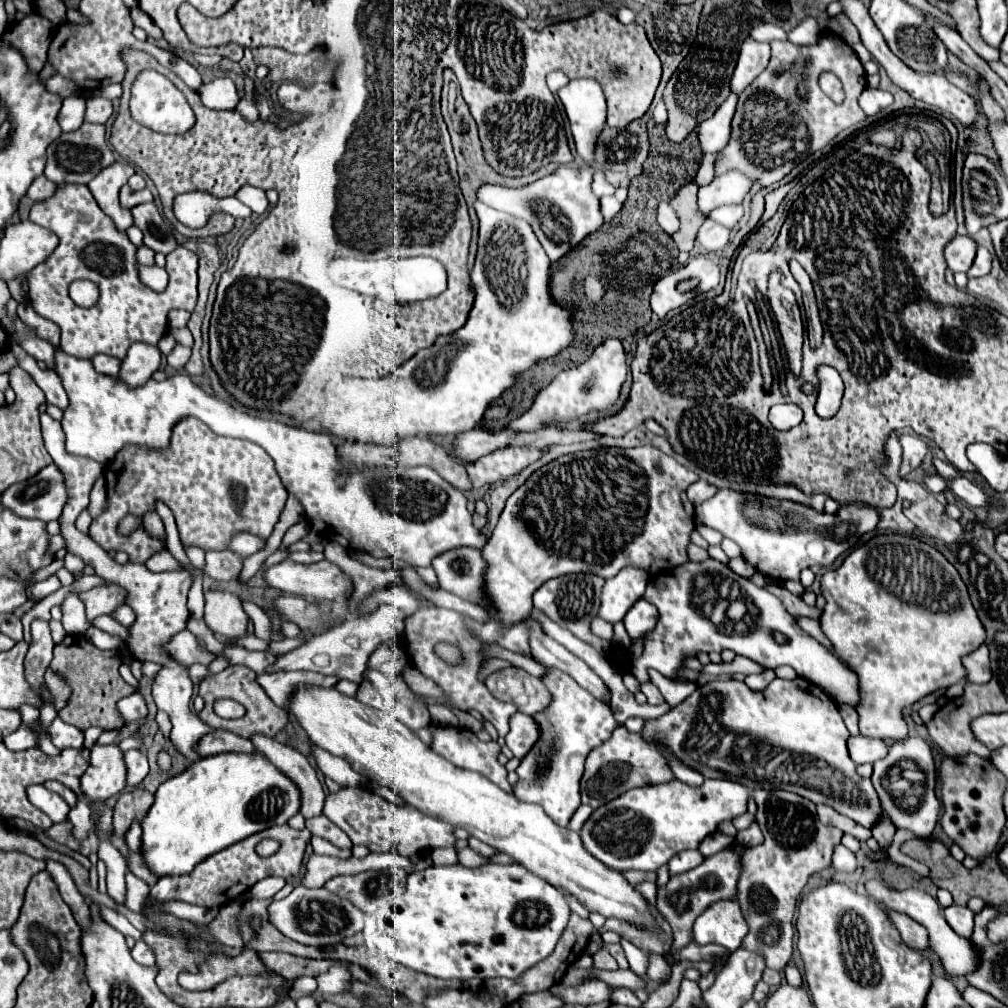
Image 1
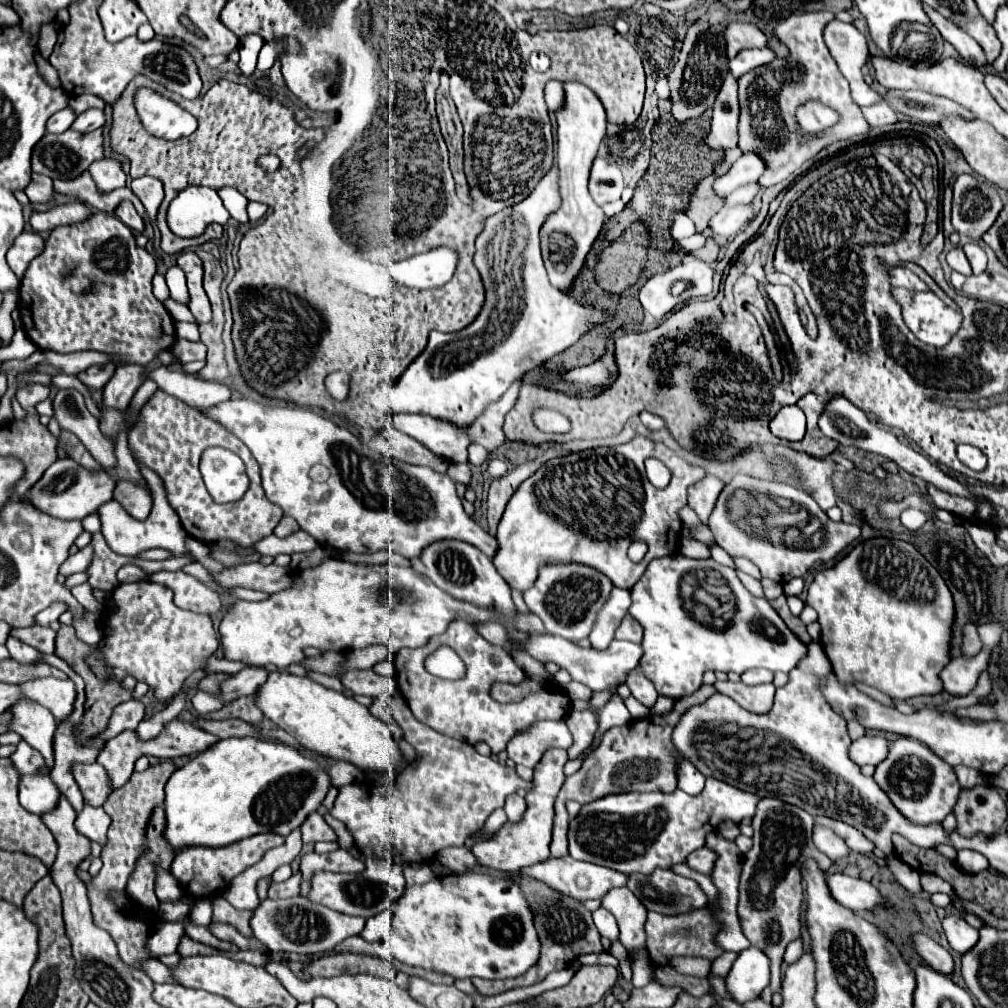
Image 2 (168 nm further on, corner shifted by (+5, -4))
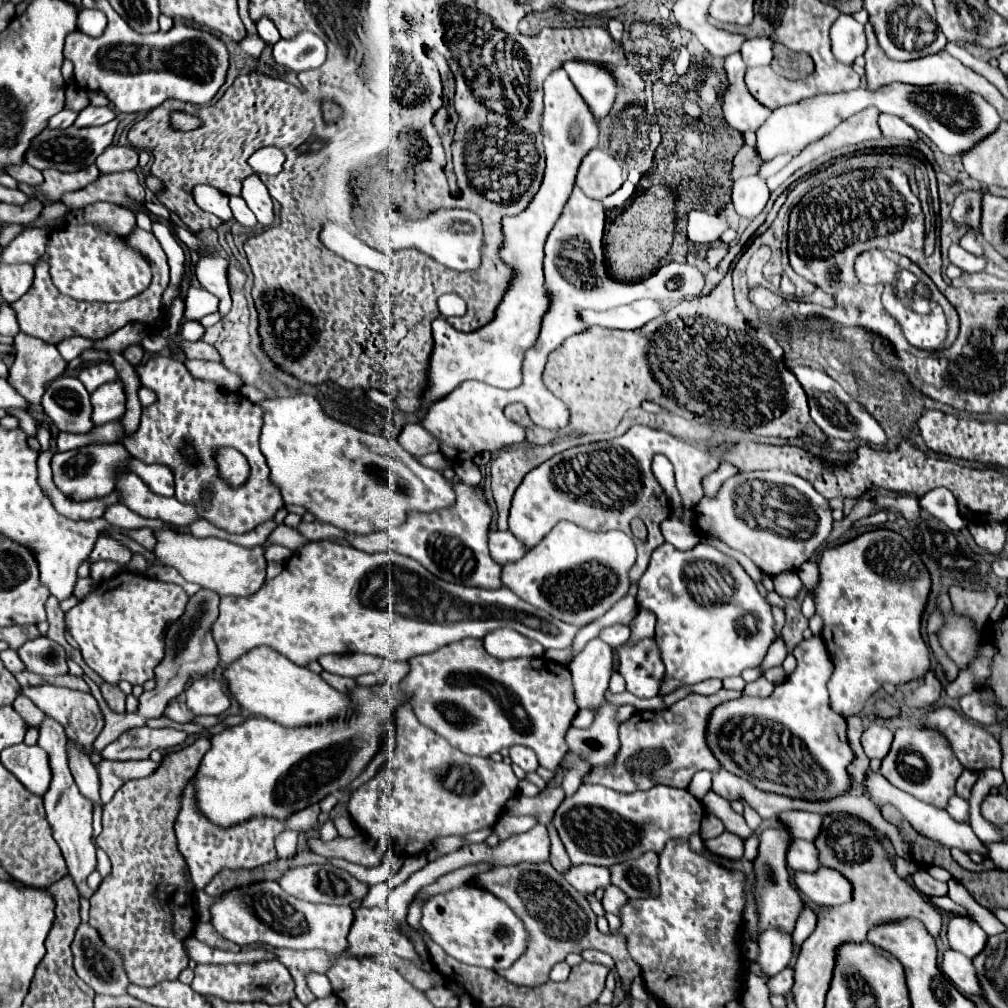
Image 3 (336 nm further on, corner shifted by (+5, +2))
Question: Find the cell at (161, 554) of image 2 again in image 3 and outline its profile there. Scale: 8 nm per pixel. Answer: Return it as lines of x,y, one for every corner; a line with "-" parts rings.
277,527
270,534
263,547
266,549
269,544
280,544
287,546
292,551
296,551
308,542
304,536
293,528

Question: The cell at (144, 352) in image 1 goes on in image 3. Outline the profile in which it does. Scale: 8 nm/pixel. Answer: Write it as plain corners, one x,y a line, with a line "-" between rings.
114,380
114,382
106,382
102,384
94,394
92,394
92,420
96,426
102,426
106,422
114,422
124,414
124,404
126,404
126,396
124,396
124,384
122,380

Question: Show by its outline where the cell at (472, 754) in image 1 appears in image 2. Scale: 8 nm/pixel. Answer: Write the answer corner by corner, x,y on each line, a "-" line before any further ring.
392,696
388,700
388,712
394,716
398,726
402,728
402,738
414,746
416,750
416,760
414,766
410,764
394,782
390,784
380,784
380,786
368,786
362,790
362,784
350,784
342,786
340,794
334,802
334,808
330,814
338,820
342,820
348,830
354,836
354,842
359,851
366,857
372,854
376,858
388,858
396,856
402,858
400,862
416,862
416,864
426,864
430,858
436,856
442,848
448,846
462,846
464,840
480,832
484,828
486,818
500,806
504,806
504,800
508,794
518,792
524,788
524,780
516,774
512,766
500,764
494,758
486,758
478,754
470,744
446,738
444,734
428,728
426,724
418,722
414,714
410,712
408,704
400,696

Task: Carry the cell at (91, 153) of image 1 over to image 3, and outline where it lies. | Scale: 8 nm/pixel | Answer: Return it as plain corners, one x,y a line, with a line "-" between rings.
112,120
112,122
96,126
96,128
76,128
76,126
70,126
70,128
64,128
64,130
46,128
32,140
32,144
26,152
26,162
30,166
38,168
38,170
54,168
54,170
60,170
60,172
76,172
80,168
86,168
88,164
94,164
96,156
106,146
112,144
116,126
118,126
118,120

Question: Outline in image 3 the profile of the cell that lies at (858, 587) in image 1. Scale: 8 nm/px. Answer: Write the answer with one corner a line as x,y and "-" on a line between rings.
872,530
862,536
838,546
824,550
820,558
820,580
812,590
816,614
824,620
822,640
830,658
834,662
834,674
828,682
830,706
840,716
848,718
852,714
860,714
866,700
882,688
882,684
890,682
894,686
906,684
914,678
924,678
930,670
930,648
922,638
922,614
930,596
930,574
920,560
920,556
912,550
904,536
892,530

